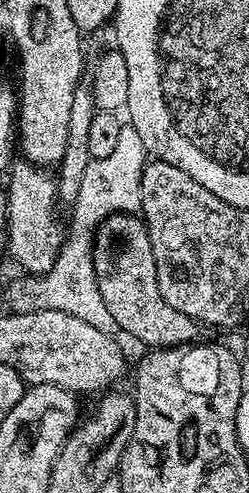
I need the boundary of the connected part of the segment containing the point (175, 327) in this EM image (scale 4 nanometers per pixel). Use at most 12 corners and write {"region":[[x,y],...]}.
{"region":[[142,217],[96,227],[93,272],[120,331],[189,346],[199,323],[161,296]]}

